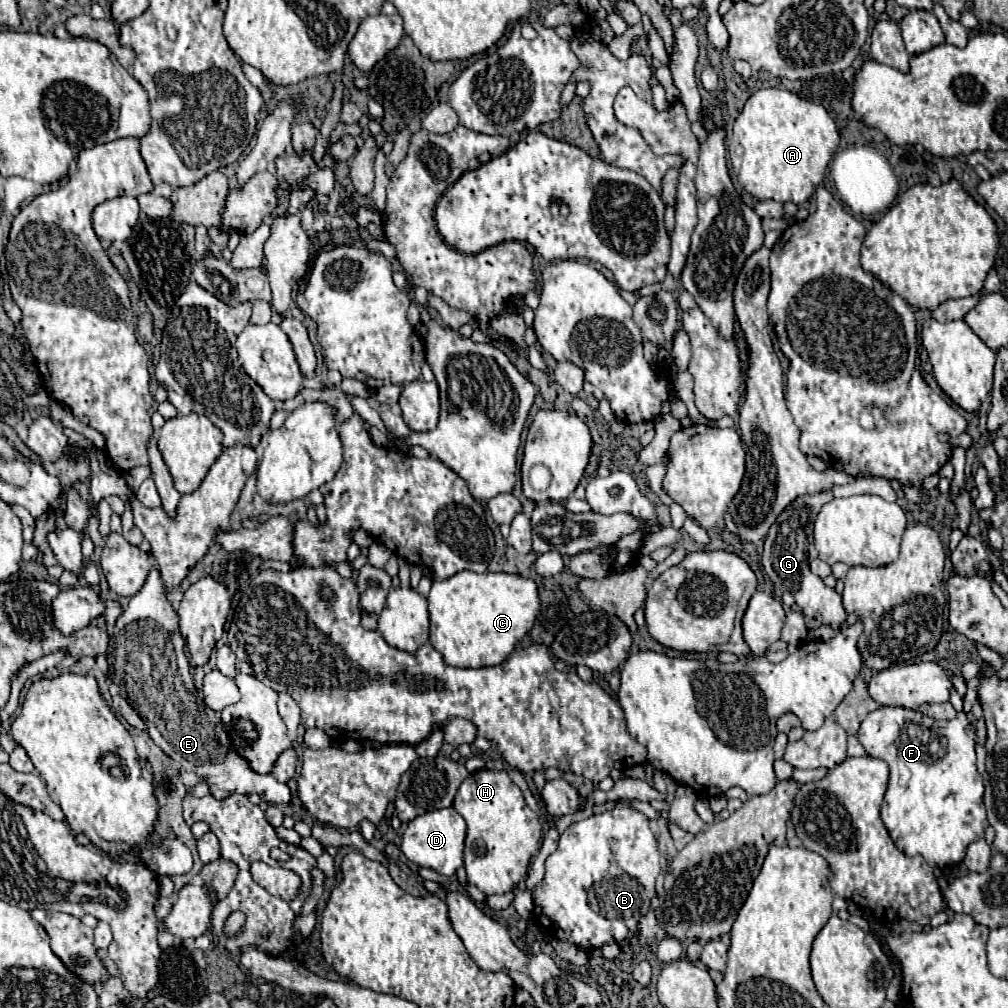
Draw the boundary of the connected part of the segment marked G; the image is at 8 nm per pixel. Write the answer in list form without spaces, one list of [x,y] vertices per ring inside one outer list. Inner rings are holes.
[[[821,491],[815,495],[803,495],[795,499],[771,525],[769,535],[765,539],[765,551],[761,565],[769,579],[775,583],[775,587],[781,587],[781,591],[789,591],[795,597],[795,603],[803,609],[803,615],[817,619],[821,625],[829,625],[833,629],[841,629],[847,621],[847,613],[843,611],[841,595],[837,595],[835,589],[825,587],[821,577],[813,575],[809,571],[809,547],[813,539],[813,521],[819,513],[819,509],[833,499],[831,491]]]

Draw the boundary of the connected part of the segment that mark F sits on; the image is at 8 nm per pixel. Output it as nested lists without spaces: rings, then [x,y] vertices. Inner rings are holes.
[[[879,707],[863,719],[857,739],[871,757],[883,759],[889,765],[891,777],[881,805],[881,819],[893,843],[905,855],[921,855],[929,865],[945,867],[961,863],[967,845],[981,839],[989,825],[983,805],[983,779],[975,769],[975,731],[967,715],[961,711],[961,725],[951,725],[951,721],[935,721],[915,709]]]

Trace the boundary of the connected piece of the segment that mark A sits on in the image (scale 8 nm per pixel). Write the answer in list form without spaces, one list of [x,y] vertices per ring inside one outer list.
[[[761,89],[749,97],[743,111],[733,123],[733,135],[729,139],[729,157],[737,181],[751,197],[755,197],[757,201],[773,199],[779,203],[793,201],[795,205],[799,205],[807,201],[815,193],[815,187],[825,179],[827,163],[831,161],[831,155],[835,153],[837,145],[839,131],[823,105],[805,101],[783,89]]]

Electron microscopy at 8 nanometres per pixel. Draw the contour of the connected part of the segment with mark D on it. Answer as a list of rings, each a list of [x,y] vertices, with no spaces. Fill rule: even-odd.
[[[447,807],[429,811],[413,819],[403,833],[401,851],[415,865],[429,867],[441,875],[451,877],[463,865],[463,843],[465,843],[465,821],[453,807]]]

